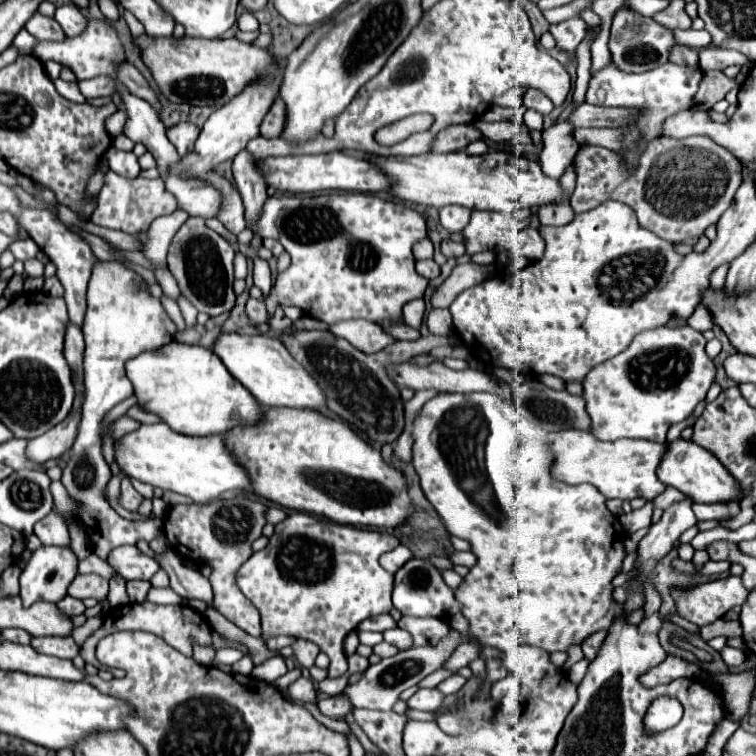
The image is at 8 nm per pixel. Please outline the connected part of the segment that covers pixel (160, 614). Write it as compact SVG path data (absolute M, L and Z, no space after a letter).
M129 603L123 607L115 607L111 609L105 617L103 617L103 625L91 633L85 643L81 645L81 657L85 663L91 663L99 669L103 669L105 665L101 665L95 657L95 647L99 643L99 639L107 637L109 633L115 631L151 631L153 635L159 635L167 645L175 647L179 653L191 657L193 655L193 643L199 645L209 645L211 643L211 627L205 621L205 617L191 609L189 605L155 605L155 603Z

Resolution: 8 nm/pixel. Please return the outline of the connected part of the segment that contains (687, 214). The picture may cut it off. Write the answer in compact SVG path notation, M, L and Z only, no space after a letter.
M703 135L685 139L657 137L641 153L635 169L627 169L621 155L603 147L581 149L575 163L577 187L571 197L575 213L589 211L599 203L615 199L633 207L643 229L671 243L699 239L709 225L719 221L721 213L733 203L735 191L741 185L739 159Z

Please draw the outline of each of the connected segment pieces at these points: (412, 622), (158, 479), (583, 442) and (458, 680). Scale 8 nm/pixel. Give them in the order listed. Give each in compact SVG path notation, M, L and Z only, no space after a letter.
M405 615L399 619L399 627L413 635L415 647L437 645L449 633L449 625L445 625L441 619L429 619L429 617L421 619L421 617Z
M141 423L137 431L117 439L115 461L127 477L149 483L163 491L175 491L193 497L197 503L209 503L223 491L249 491L251 483L247 471L235 463L233 455L225 449L221 435L191 437L169 429L165 423Z
M559 431L549 433L549 447L553 451L553 463L551 473L553 479L563 481L567 485L579 485L579 483L591 483L595 485L607 499L619 497L623 501L631 501L635 497L643 499L655 499L665 485L657 479L655 469L665 453L665 445L645 441L645 439L621 439L621 441L599 441L587 431Z
M455 673L455 675L451 675L449 679L445 679L443 683L439 683L437 689L439 689L443 695L451 695L451 693L457 693L459 687L465 685L465 681L467 681L465 677L461 677L459 673Z

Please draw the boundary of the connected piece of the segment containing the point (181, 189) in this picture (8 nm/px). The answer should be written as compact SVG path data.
M167 177L165 189L177 199L179 209L191 217L215 217L221 207L221 195L211 185L201 181L185 181L179 177Z

